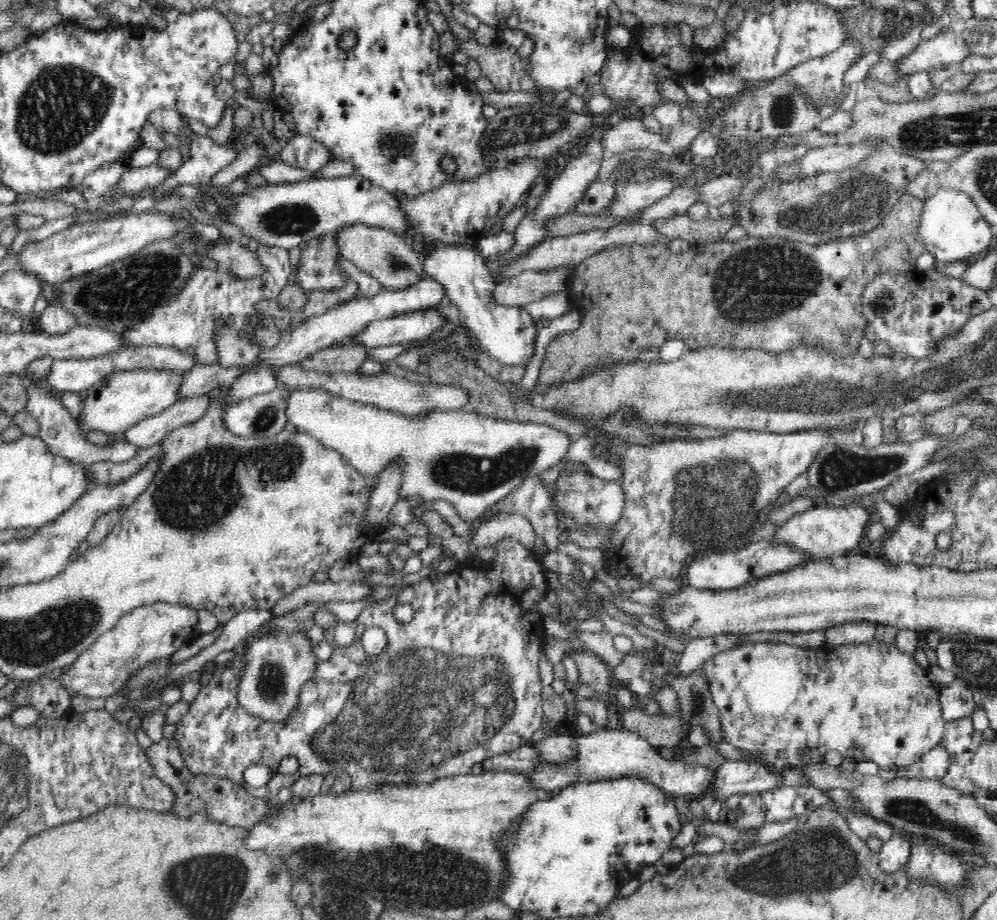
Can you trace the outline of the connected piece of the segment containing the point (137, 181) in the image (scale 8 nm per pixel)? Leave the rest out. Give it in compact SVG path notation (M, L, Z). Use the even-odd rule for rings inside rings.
M157 162L145 167L130 167L122 173L117 187L127 196L133 196L152 190L168 176L170 176L169 170L160 167Z

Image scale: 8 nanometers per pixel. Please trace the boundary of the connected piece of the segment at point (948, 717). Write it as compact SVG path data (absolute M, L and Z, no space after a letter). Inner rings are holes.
M954 679L940 691L940 706L945 722L970 717L975 710L978 697L966 680Z

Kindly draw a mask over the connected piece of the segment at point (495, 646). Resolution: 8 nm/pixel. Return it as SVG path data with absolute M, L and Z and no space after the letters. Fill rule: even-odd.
M504 538L502 542L496 544L498 554L494 558L494 566L480 574L480 572L468 572L464 567L452 569L449 572L442 572L434 578L428 578L424 582L417 582L414 588L404 590L398 598L396 595L380 601L379 603L370 604L358 614L355 619L357 628L355 630L355 639L349 646L336 646L330 657L324 661L316 661L313 673L308 681L301 685L300 692L297 694L297 702L292 710L292 714L284 721L267 720L266 717L258 717L251 711L248 711L240 699L238 699L238 692L240 692L240 680L244 674L244 668L247 666L247 660L234 660L232 668L227 668L222 663L221 672L216 671L213 677L206 685L202 685L197 697L189 704L188 714L182 717L178 724L176 724L176 732L174 739L183 746L184 762L188 770L195 774L215 774L220 778L231 778L232 782L241 782L244 770L252 765L266 766L272 772L275 772L274 778L262 786L262 788L248 788L248 793L252 796L274 796L278 795L281 788L291 788L301 777L322 774L328 775L332 771L346 770L348 776L352 779L350 791L378 791L384 787L394 787L396 785L423 785L434 783L436 780L448 779L457 775L466 775L470 772L472 774L481 774L482 762L491 759L498 755L507 754L516 751L518 748L530 743L530 738L536 730L540 730L543 725L544 709L542 708L541 692L542 681L540 672L538 672L538 662L541 662L540 652L542 652L542 642L544 642L544 632L542 632L542 622L540 622L540 614L536 610L536 600L540 600L544 594L550 590L549 584L546 584L546 576L542 572L540 562L532 560L530 550L526 550L518 540L514 538ZM397 604L410 604L414 609L414 616L408 623L398 623L394 618L394 608ZM366 626L377 626L382 628L387 636L387 644L384 647L384 658L382 658L382 672L384 672L384 684L382 680L372 680L372 676L364 674L354 678L354 664L360 666L362 662L370 662L366 664L370 670L378 668L370 658L368 653L364 651L364 647L360 640L362 640L362 632L366 630ZM295 756L298 759L298 770L291 776L288 774L280 774L280 762L283 758Z

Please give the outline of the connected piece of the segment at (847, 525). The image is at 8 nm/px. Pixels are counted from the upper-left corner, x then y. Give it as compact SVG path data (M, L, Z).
M816 506L810 510L796 513L786 521L783 526L777 527L774 532L774 543L786 541L796 545L805 554L811 554L815 558L840 557L847 555L857 546L859 540L865 535L865 527L877 519L873 510L867 510L862 506L829 508Z

